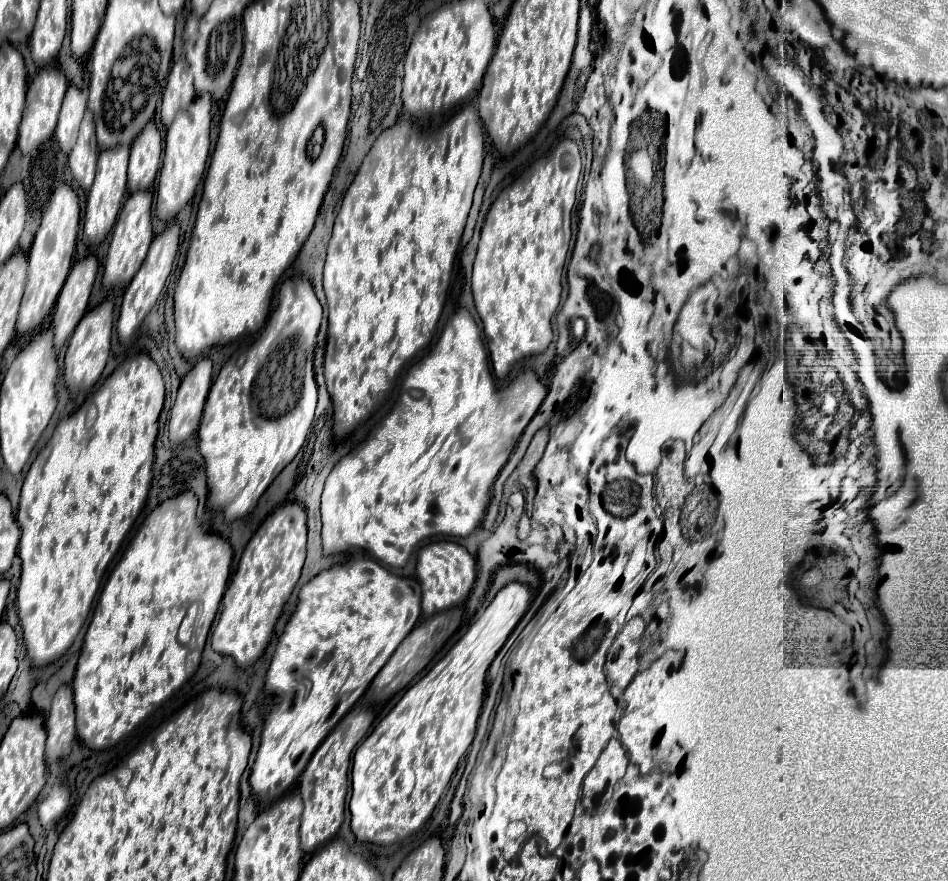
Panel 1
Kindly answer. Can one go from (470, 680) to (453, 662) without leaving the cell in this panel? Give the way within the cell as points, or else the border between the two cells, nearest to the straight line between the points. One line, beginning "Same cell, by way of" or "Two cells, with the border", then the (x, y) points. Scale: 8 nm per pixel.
Same cell, by way of (471, 680), (476, 658), (462, 669)

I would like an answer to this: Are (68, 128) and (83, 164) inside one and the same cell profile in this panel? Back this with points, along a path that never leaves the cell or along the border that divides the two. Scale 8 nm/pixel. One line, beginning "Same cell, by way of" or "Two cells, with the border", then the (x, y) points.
Two cells, with the border (68, 154), (70, 154), (72, 147), (74, 147), (74, 145), (76, 144), (79, 135), (79, 128), (83, 116), (85, 115), (85, 112), (87, 110)

